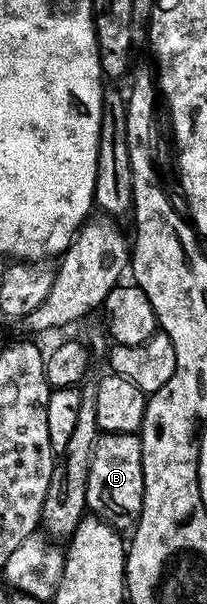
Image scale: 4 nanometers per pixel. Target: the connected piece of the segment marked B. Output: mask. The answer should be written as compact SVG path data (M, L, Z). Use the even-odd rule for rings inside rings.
M102 434L94 445L88 468L87 511L93 517L107 522L115 530L126 532L138 524L143 496L141 437L138 434Z

